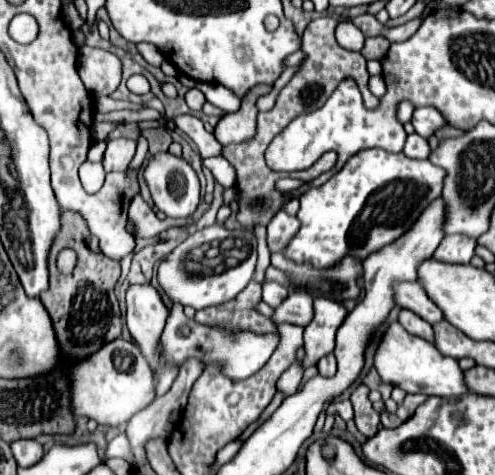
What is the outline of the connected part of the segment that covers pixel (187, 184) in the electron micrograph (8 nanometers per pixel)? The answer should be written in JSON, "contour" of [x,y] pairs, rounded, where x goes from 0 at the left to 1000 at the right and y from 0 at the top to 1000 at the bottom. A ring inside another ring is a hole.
{"contour":[[[323,320],[311,328],[311,337],[295,349],[291,375],[299,383],[307,421],[323,446],[331,446],[339,459],[380,459],[392,451],[404,425],[404,379],[388,349],[372,333],[356,333],[347,324]]]}

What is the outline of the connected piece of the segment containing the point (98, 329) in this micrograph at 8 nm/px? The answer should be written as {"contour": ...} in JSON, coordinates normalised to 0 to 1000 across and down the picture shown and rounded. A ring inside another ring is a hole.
{"contour":[[[129,442],[121,463],[125,463],[125,476],[117,484],[117,497],[109,501],[109,522],[101,522],[105,526],[101,535],[109,535],[109,547],[97,552],[101,606],[85,615],[81,632],[109,678],[109,695],[129,754],[149,758],[149,754],[178,749],[182,741],[198,737],[206,724],[242,707],[246,674],[242,674],[238,632],[230,619],[230,602],[242,585],[242,556],[230,547],[218,547],[202,531],[198,505],[186,497],[186,488],[178,484],[174,467],[158,446]],[[137,518],[158,531],[162,556],[149,564],[145,577],[129,581],[113,568],[109,552],[113,552],[113,535]]]}

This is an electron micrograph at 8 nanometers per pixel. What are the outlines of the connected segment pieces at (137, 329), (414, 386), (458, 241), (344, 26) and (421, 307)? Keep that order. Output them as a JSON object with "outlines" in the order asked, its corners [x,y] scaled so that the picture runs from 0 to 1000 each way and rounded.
{"outlines":[[[[263,598],[259,602],[259,615],[255,615],[255,682],[259,682],[259,695],[263,695],[267,712],[271,712],[271,720],[287,737],[295,762],[315,783],[315,796],[319,796],[315,834],[327,834],[347,813],[347,804],[352,804],[352,796],[360,787],[360,775],[335,766],[319,745],[319,707],[327,703],[335,669],[339,669],[339,648],[331,644],[323,619],[315,615],[315,606],[307,598]]],[[[788,678],[784,695],[772,703],[756,745],[756,775],[776,804],[828,829],[853,825],[865,834],[933,834],[945,825],[925,762],[917,754],[893,749],[877,724],[820,699],[804,678]]],[[[897,497],[877,531],[877,543],[889,552],[945,556],[958,539],[958,522],[962,505],[949,505],[945,497]]],[[[687,46],[679,55],[679,84],[691,101],[727,109],[735,97],[735,72],[711,46]]],[[[844,594],[796,598],[796,640],[840,657],[848,669],[857,669],[869,682],[893,674],[889,648],[861,623],[857,606]]]]}

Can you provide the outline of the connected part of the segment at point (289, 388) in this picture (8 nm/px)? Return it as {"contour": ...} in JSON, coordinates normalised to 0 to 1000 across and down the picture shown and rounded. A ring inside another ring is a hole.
{"contour":[[[598,758],[598,762],[566,792],[566,800],[562,800],[562,808],[558,808],[558,821],[570,825],[574,834],[594,829],[594,825],[602,821],[602,813],[606,813],[610,787],[614,787],[614,779],[610,779],[610,771],[606,771],[606,758]]]}

